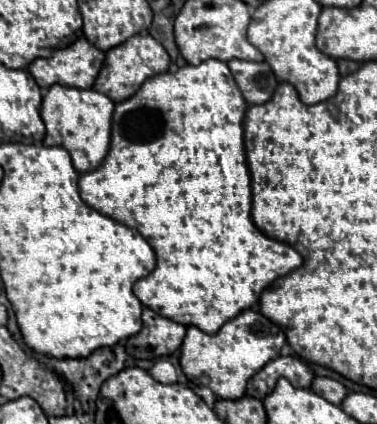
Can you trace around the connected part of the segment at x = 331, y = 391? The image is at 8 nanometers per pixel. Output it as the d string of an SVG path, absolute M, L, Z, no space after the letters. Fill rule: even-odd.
M315 377L311 383L311 389L317 391L317 395L325 395L325 399L329 399L329 403L337 403L337 405L341 405L341 401L347 395L345 385L341 385L339 381L335 381L331 377Z

